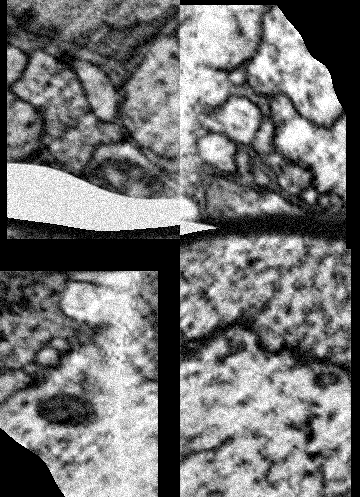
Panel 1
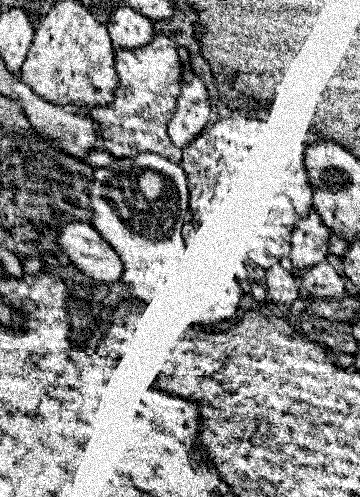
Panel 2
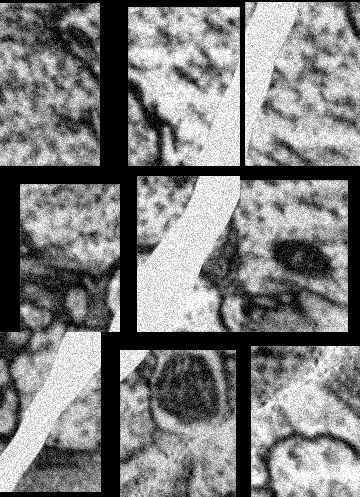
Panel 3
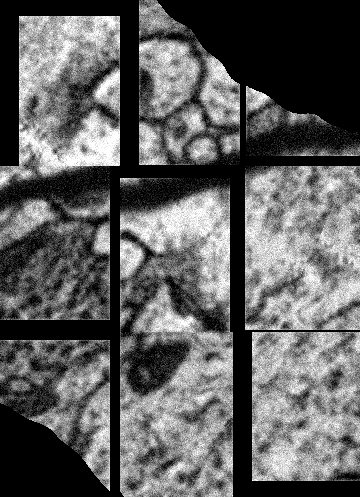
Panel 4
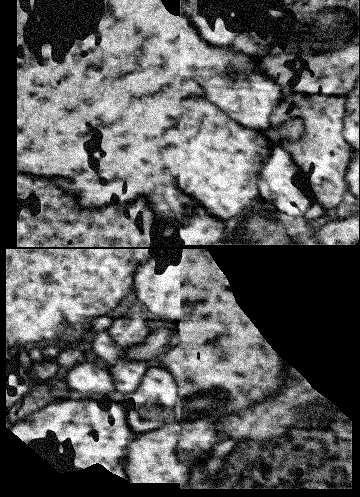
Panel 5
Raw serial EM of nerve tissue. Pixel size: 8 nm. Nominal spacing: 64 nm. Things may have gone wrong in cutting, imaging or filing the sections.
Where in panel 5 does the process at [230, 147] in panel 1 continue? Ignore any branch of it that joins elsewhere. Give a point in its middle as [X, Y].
[129, 330]

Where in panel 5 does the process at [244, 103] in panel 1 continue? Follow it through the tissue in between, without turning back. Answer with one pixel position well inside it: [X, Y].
[90, 377]

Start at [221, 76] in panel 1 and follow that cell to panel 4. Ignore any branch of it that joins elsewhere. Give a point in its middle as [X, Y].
[202, 153]

